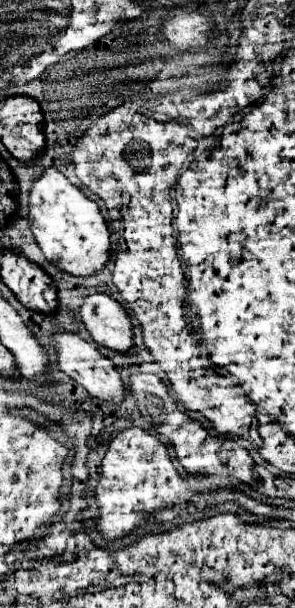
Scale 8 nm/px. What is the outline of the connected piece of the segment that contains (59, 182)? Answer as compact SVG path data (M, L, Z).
M46 167L28 193L28 221L36 243L50 263L72 275L92 275L110 255L110 233L94 201L72 185L56 167Z

